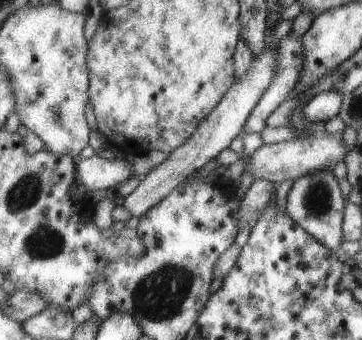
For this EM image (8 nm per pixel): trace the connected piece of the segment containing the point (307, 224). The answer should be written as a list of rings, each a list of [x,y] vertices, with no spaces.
[[[320,170],[295,180],[288,191],[286,213],[295,219],[303,229],[317,237],[330,249],[339,251],[344,242],[344,209],[346,199],[341,195],[341,181],[335,179],[331,170]]]

